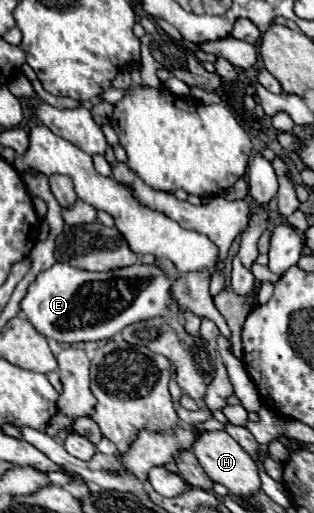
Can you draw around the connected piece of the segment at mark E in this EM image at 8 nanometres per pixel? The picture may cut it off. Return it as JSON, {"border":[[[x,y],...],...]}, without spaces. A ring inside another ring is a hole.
{"border":[[[137,261],[131,267],[113,269],[107,273],[91,273],[69,267],[67,263],[55,263],[41,271],[29,285],[21,311],[27,321],[47,339],[59,343],[83,343],[111,339],[123,327],[151,319],[157,315],[179,317],[179,309],[171,299],[171,279],[155,265],[143,265]]]}

